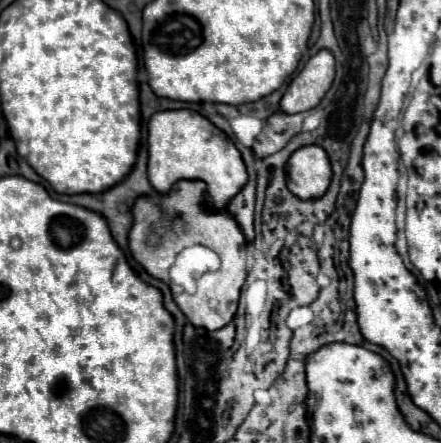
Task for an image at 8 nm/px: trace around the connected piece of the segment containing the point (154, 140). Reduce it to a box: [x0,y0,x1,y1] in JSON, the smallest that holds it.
[147,109,247,209]

